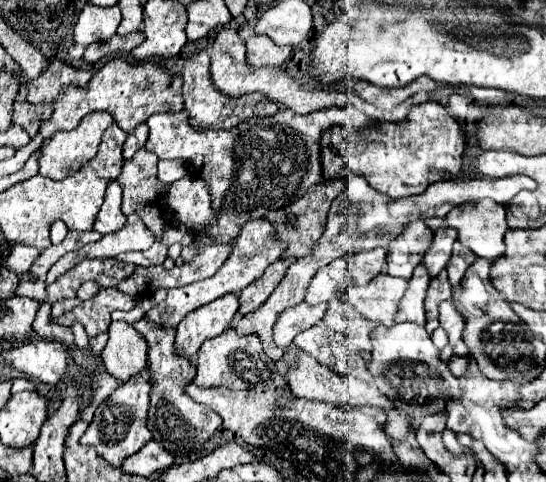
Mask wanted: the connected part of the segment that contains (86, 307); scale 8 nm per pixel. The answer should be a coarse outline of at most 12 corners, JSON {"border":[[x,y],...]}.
{"border":[[101,289],[89,301],[55,319],[63,327],[75,321],[89,337],[105,333],[115,309],[129,311],[137,299]]}

